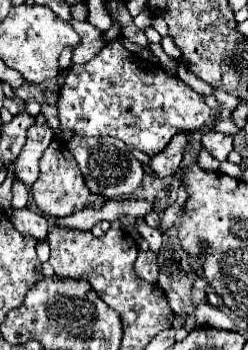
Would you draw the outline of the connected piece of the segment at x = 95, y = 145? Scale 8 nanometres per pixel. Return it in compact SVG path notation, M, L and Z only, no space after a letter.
M72 137L68 143L68 149L72 151L84 179L86 185L92 193L102 195L104 199L112 199L112 197L120 197L120 195L128 195L134 189L140 187L142 177L144 177L144 169L142 163L126 149L124 141L118 141L116 137Z

